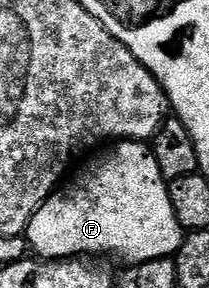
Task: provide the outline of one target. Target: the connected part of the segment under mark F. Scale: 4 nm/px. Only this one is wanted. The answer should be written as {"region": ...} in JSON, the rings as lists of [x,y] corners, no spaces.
{"region":[[[118,140],[106,148],[109,149],[102,156],[90,162],[89,173],[82,180],[69,185],[66,183],[59,194],[50,196],[43,206],[39,206],[23,233],[28,247],[32,251],[34,248],[38,257],[47,260],[114,256],[128,266],[151,262],[164,256],[176,257],[181,249],[183,229],[175,218],[175,210],[171,210],[169,186],[159,170],[159,162],[155,162],[152,147],[140,140]]]}

